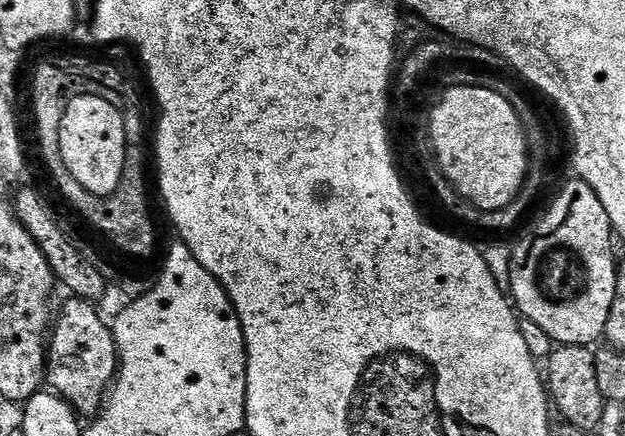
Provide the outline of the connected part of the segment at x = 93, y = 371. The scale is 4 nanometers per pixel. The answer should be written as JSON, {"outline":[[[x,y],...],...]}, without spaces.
{"outline":[[[74,296],[68,297],[63,311],[58,311],[49,334],[49,353],[47,355],[46,385],[60,398],[64,398],[80,416],[98,415],[105,402],[105,395],[114,383],[115,375],[119,372],[119,348],[115,344],[115,336],[110,325],[103,323],[103,318],[94,310],[90,301]]]}

